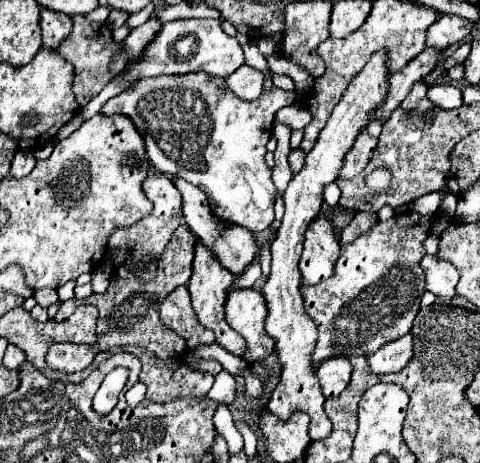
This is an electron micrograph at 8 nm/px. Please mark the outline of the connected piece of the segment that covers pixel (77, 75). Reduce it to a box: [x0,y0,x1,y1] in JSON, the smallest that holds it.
[58,17,126,107]

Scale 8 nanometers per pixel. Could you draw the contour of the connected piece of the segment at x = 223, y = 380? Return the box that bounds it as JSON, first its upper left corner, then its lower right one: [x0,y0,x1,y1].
[208,371,236,405]

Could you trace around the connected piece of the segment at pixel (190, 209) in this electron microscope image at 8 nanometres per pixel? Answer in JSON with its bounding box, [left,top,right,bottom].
[174,179,258,275]

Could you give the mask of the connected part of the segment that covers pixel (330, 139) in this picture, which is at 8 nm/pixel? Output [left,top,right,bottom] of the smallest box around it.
[262,51,388,441]

